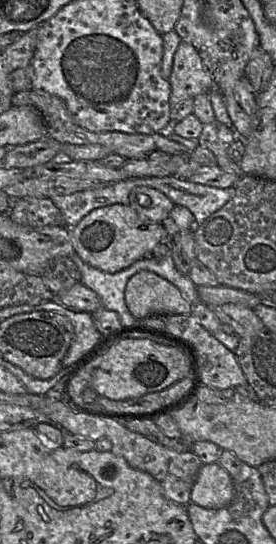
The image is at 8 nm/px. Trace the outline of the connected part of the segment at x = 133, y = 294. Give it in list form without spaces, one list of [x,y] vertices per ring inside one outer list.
[[[148,270],[139,271],[129,279],[125,303],[137,320],[151,315],[188,315],[193,309],[176,286]]]

